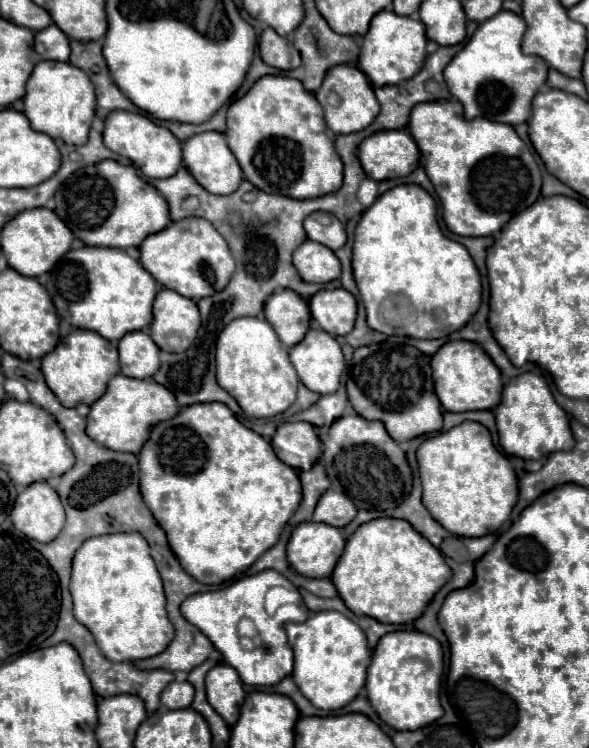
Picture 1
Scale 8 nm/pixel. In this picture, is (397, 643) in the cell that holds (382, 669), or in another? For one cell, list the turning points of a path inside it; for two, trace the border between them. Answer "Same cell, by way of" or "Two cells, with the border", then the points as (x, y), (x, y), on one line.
Same cell, by way of (388, 656)

